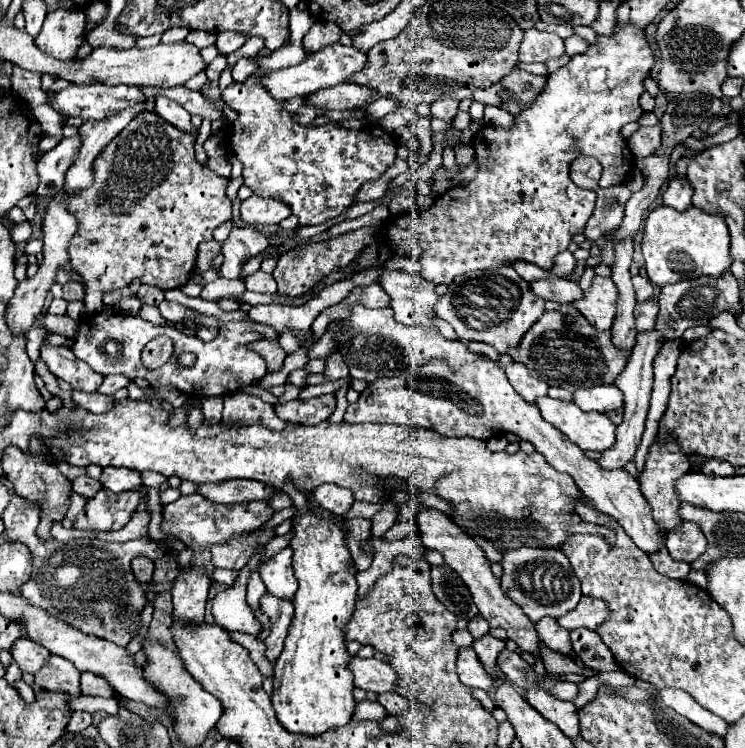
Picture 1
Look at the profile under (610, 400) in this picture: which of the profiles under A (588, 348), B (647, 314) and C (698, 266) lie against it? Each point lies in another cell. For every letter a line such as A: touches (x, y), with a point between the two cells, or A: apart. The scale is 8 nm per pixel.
A: touches (593, 386)
B: apart
C: apart

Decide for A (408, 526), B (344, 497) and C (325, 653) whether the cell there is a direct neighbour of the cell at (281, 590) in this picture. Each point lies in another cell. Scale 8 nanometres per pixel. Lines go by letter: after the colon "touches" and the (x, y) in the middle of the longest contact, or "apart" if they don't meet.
A: apart
B: apart
C: touches (294, 572)

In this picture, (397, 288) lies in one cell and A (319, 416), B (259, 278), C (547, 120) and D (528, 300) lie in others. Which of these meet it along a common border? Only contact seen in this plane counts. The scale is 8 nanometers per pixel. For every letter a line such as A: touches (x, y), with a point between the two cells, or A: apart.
A: apart
B: apart
C: touches (427, 279)
D: touches (433, 306)

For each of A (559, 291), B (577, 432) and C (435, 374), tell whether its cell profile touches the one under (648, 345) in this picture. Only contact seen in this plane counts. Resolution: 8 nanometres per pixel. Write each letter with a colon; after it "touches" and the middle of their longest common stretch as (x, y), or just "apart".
A: apart
B: touches (613, 442)
C: touches (607, 469)

